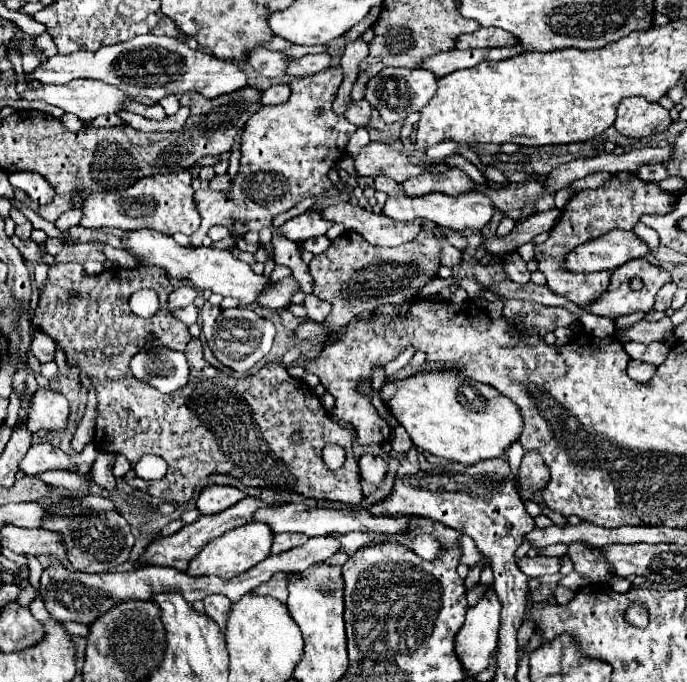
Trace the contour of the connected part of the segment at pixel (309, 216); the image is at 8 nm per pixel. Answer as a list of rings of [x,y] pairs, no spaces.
[[[307,211],[303,215],[297,215],[293,219],[289,219],[283,227],[281,227],[281,233],[295,241],[295,243],[301,243],[305,239],[313,239],[313,237],[319,237],[319,235],[325,235],[327,229],[331,227],[329,221],[325,221],[321,217],[319,211]]]

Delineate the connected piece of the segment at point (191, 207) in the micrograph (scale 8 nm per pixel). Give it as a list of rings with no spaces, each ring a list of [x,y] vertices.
[[[167,173],[167,175],[153,175],[139,179],[135,185],[131,185],[127,191],[119,193],[97,193],[85,199],[83,205],[83,219],[81,225],[89,229],[97,227],[117,227],[117,229],[137,229],[137,227],[149,227],[157,229],[165,235],[173,235],[177,231],[191,235],[199,227],[199,211],[195,207],[193,199],[193,187],[191,187],[191,173]]]

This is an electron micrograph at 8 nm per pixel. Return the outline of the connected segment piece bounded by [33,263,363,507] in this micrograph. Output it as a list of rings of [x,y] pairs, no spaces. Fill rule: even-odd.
[[[59,263],[49,267],[45,289],[41,291],[39,305],[33,313],[35,327],[39,327],[51,339],[55,339],[55,343],[67,355],[67,363],[75,365],[81,373],[89,375],[89,379],[97,387],[99,417],[95,425],[95,445],[101,451],[107,449],[111,453],[121,453],[129,459],[131,471],[123,477],[127,485],[151,497],[159,497],[167,503],[185,505],[193,495],[195,483],[217,473],[237,477],[247,487],[295,491],[303,497],[339,501],[351,507],[359,507],[363,501],[363,489],[355,455],[347,451],[345,465],[337,471],[329,471],[321,461],[321,449],[327,443],[351,445],[355,439],[355,429],[343,427],[337,421],[333,421],[329,417],[329,411],[321,405],[319,397],[311,393],[311,387],[301,379],[293,379],[285,371],[285,367],[277,363],[267,363],[261,371],[257,371],[257,375],[243,379],[227,381],[225,377],[219,377],[219,371],[215,371],[215,367],[211,367],[203,359],[201,341],[191,339],[187,327],[167,311],[167,295],[171,291],[173,291],[171,281],[163,271],[157,271],[157,267],[133,267],[133,269],[113,267],[99,275],[87,275],[79,263]],[[143,287],[153,289],[159,295],[159,311],[149,319],[137,317],[129,309],[129,297]],[[159,347],[181,351],[189,363],[189,385],[181,387],[171,395],[161,395],[149,383],[133,379],[129,367],[133,355],[137,355],[143,349],[153,351]],[[297,431],[303,433],[301,443],[293,443],[289,439]],[[145,453],[159,455],[167,461],[169,469],[163,481],[147,481],[135,475],[135,465]]]

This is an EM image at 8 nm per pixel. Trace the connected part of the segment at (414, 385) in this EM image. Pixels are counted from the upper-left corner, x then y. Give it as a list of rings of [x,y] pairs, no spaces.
[[[453,369],[419,371],[409,379],[385,383],[385,387],[381,389],[381,397],[389,405],[395,419],[405,427],[405,431],[409,433],[415,447],[429,451],[437,457],[463,463],[463,465],[501,457],[511,447],[511,443],[515,443],[519,439],[519,435],[523,431],[523,415],[509,397],[501,395],[497,389],[493,389],[489,385],[461,377]]]

